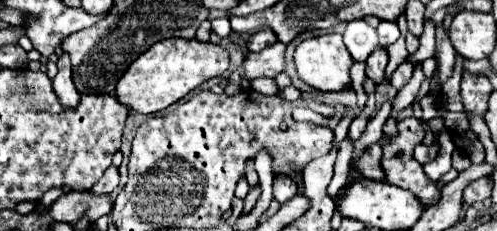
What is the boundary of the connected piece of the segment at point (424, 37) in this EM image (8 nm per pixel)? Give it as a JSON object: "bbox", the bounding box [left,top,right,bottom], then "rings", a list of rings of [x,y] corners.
{"bbox":[406,19,436,62],"rings":[[[428,19],[424,24],[424,31],[419,38],[420,48],[413,54],[409,55],[406,60],[410,62],[423,62],[434,56],[436,43],[436,29],[432,19]]]}

